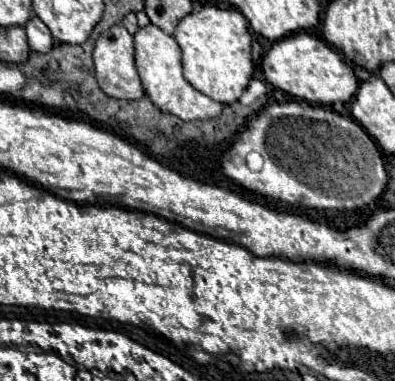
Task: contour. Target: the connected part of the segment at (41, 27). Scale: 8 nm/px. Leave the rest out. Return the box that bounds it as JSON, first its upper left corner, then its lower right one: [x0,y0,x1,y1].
[25,16,53,52]

